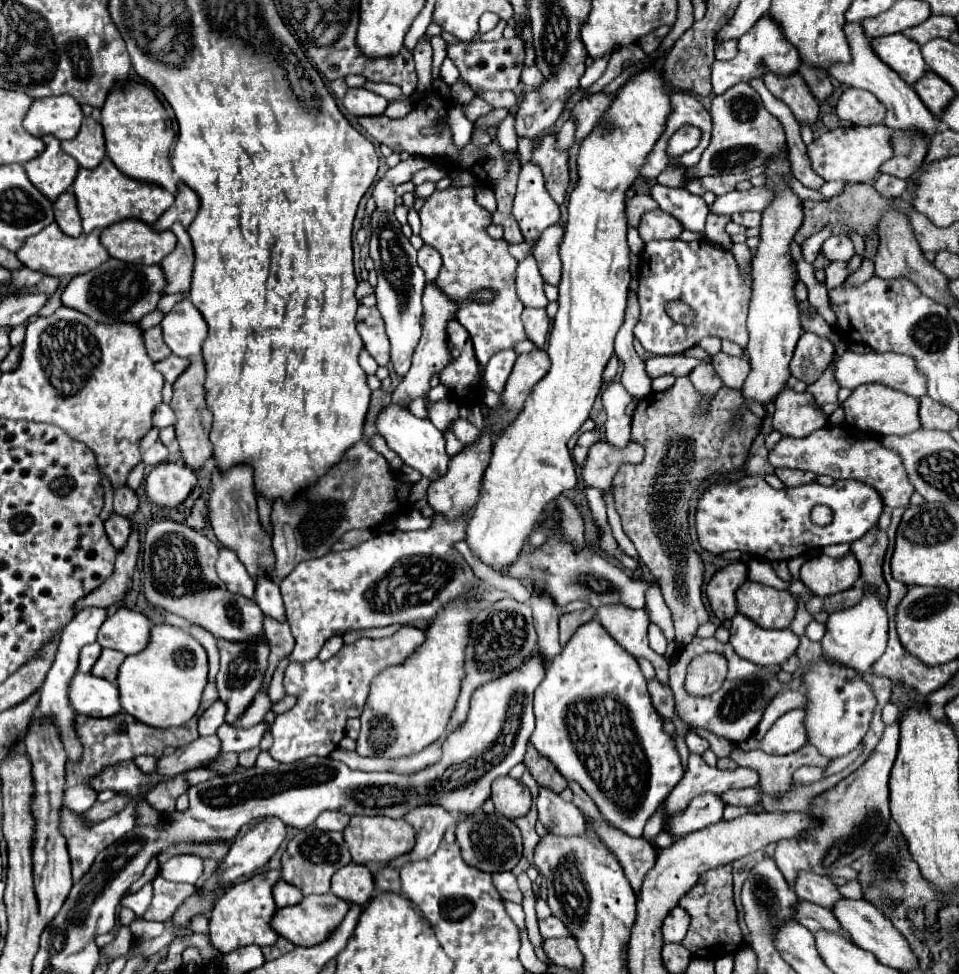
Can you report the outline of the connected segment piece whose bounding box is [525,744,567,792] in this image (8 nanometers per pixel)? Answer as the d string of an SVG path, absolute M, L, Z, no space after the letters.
M527 744L525 764L531 770L531 774L535 776L539 786L547 786L547 788L551 788L555 792L561 792L567 786L567 780L559 774L559 770L555 770L555 764L541 758L541 754L531 744Z

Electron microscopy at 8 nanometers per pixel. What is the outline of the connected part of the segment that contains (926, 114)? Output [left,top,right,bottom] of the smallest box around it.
[829,22,939,134]

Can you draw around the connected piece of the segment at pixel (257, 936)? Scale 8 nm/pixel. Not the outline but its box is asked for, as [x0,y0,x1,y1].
[209,870,281,954]

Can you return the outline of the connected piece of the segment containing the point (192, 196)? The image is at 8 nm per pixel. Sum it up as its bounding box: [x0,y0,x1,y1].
[153,184,199,232]

